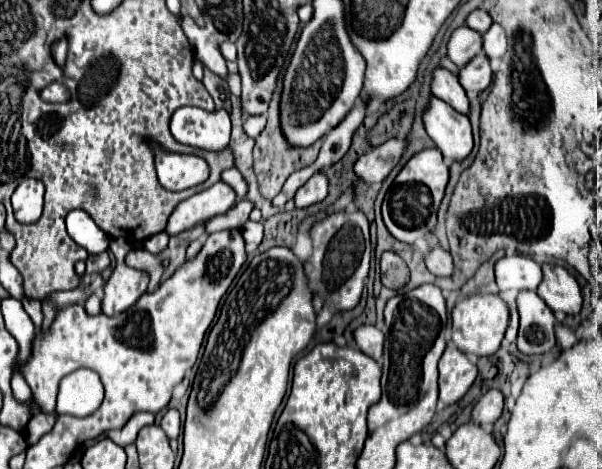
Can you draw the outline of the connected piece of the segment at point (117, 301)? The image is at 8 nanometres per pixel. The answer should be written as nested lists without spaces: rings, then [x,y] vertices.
[[[112,239],[109,249],[115,255],[116,267],[110,279],[104,285],[104,299],[102,299],[102,313],[104,315],[118,315],[132,307],[148,287],[148,273],[132,269],[124,262],[124,254],[120,250],[132,249],[132,244],[127,239]]]

